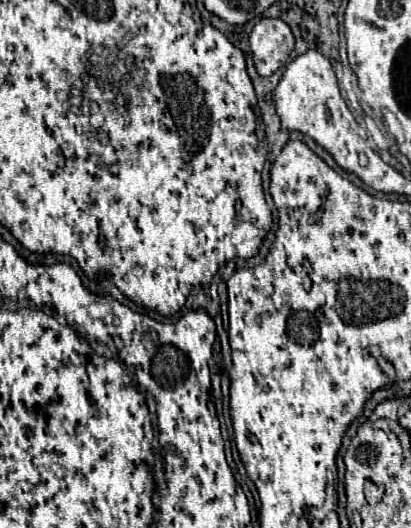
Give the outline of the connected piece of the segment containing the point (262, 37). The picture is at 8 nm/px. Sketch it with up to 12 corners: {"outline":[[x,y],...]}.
{"outline":[[260,19],[250,33],[256,71],[270,77],[294,49],[282,19]]}

